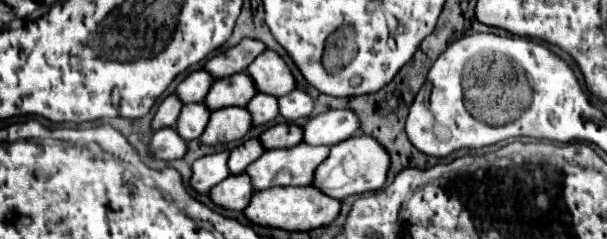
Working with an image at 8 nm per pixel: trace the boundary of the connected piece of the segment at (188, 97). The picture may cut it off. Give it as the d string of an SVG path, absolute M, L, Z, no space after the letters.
M198 69L198 71L192 71L176 89L176 95L180 97L182 103L196 103L196 101L204 101L208 89L212 87L214 83L214 77L204 71L204 69Z

